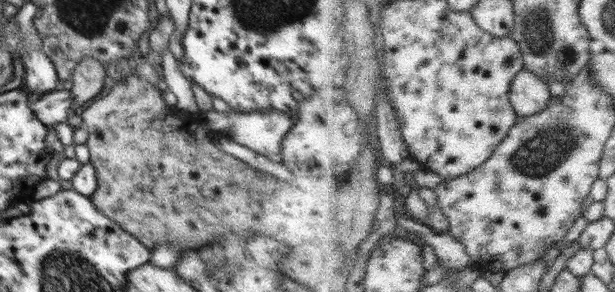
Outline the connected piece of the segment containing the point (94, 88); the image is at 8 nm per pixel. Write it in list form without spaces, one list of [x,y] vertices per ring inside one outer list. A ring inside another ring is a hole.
[[[89,56],[78,62],[73,69],[70,83],[67,84],[75,100],[74,107],[95,98],[105,88],[105,83],[108,80],[105,67],[106,64],[101,64],[99,60]]]

